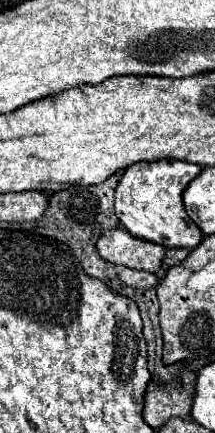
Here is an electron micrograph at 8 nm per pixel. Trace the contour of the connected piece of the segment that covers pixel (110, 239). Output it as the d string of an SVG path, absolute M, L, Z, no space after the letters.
M123 227L105 231L97 241L97 251L109 263L151 273L159 271L165 255L165 247L137 239L129 235L129 231L125 231Z

